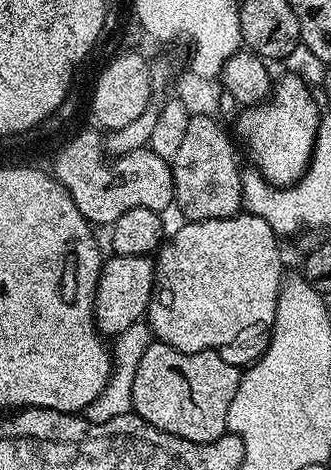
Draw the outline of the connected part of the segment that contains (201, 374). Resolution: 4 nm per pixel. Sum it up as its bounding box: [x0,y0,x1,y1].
[131,342,241,444]

